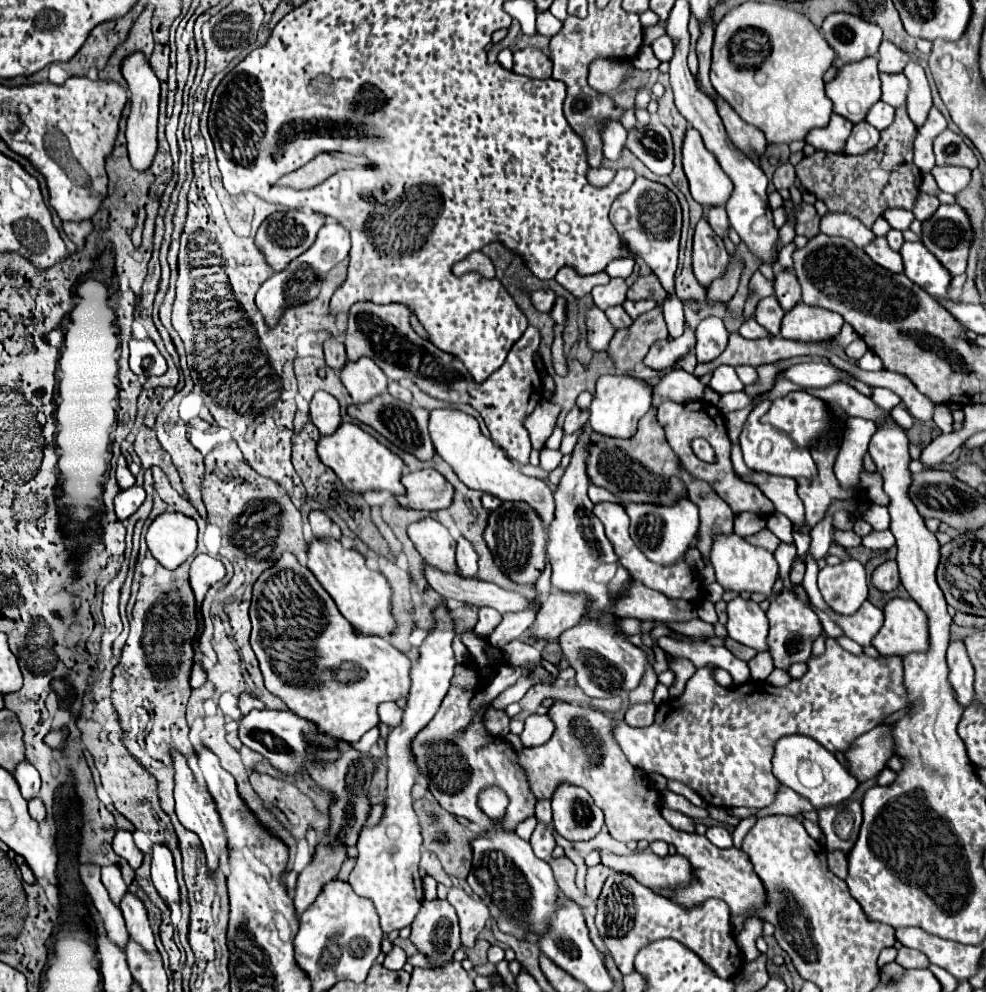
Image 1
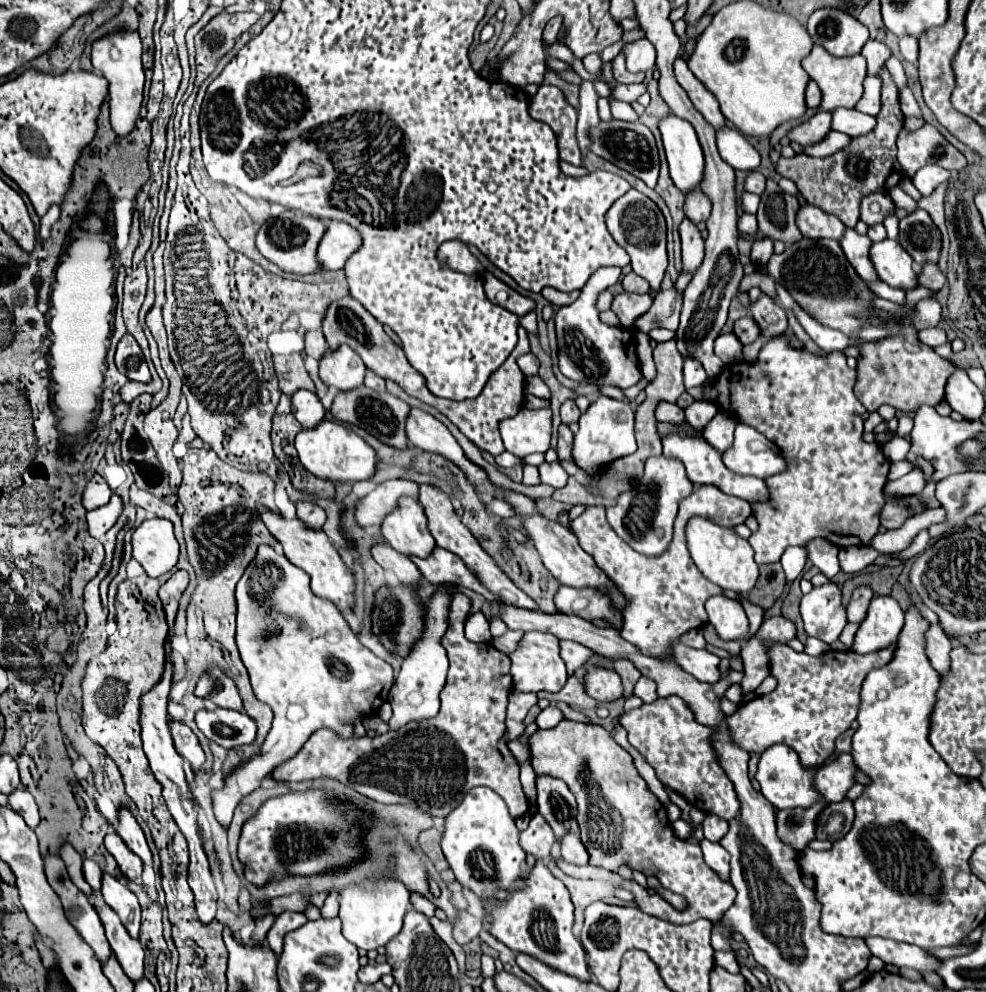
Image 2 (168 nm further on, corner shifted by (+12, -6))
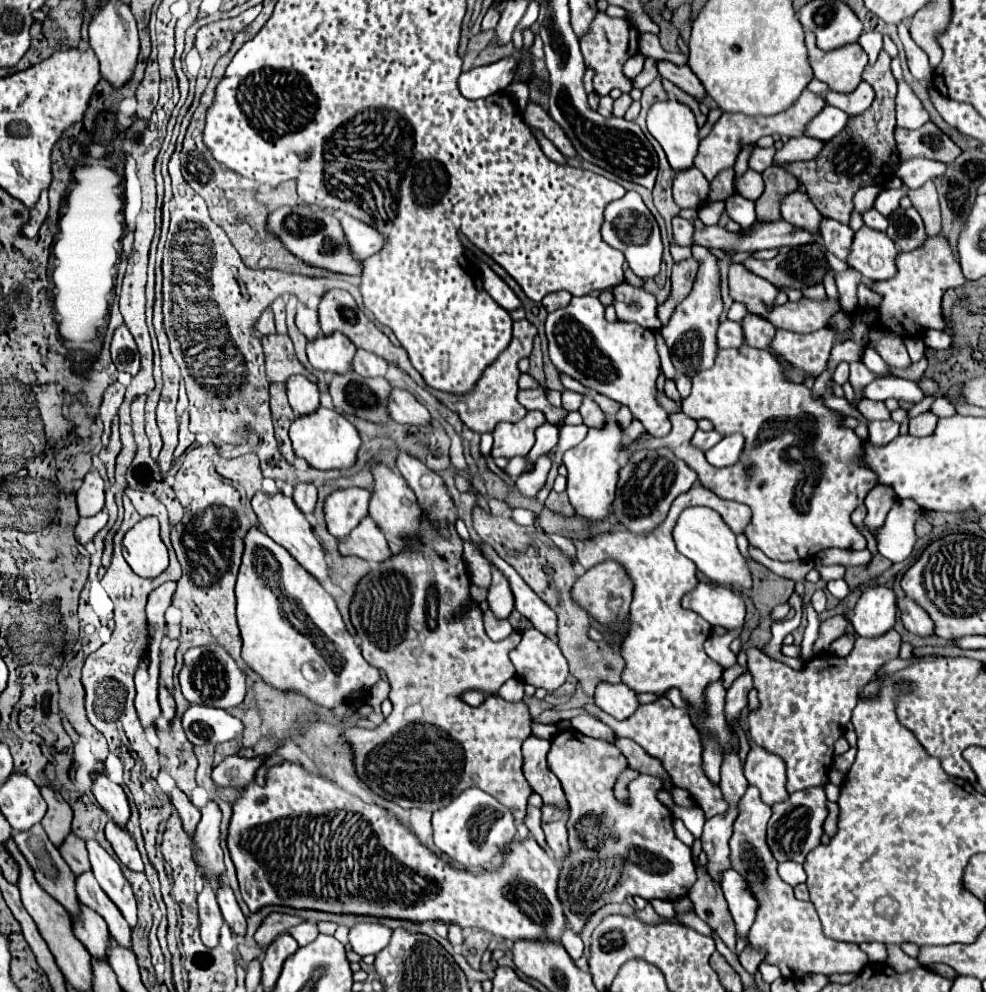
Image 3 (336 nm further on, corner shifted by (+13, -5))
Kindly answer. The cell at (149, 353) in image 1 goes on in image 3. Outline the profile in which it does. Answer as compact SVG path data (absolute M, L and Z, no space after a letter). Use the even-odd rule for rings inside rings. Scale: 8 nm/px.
M119 327L115 331L113 341L111 341L111 357L113 357L113 363L117 365L119 371L125 371L129 375L139 373L139 369L141 369L141 355L139 355L135 339L129 333L127 327Z

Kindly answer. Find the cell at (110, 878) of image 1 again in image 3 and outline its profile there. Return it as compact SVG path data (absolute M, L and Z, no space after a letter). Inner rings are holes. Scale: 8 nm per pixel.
M73 833L65 839L65 845L61 845L59 851L61 851L63 859L67 861L67 865L71 867L71 871L75 875L81 875L81 873L91 871L91 863L89 863L85 841L81 841L79 837L75 837Z

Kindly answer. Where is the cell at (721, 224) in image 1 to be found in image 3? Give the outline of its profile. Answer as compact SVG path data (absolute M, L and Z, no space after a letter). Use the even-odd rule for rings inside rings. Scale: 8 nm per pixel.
M687 169L685 173L677 173L673 181L673 197L681 209L699 209L709 199L709 181L703 177L699 169Z

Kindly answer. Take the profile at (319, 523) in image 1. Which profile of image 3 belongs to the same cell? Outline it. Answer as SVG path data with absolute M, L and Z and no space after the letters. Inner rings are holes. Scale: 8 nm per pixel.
M301 483L295 487L295 493L293 493L293 501L295 505L305 513L313 513L315 509L315 503L317 503L317 487L311 485L311 483Z

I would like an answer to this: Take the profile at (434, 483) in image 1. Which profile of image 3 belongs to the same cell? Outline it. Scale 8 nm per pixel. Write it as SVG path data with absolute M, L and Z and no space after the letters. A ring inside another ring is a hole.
M361 487L333 491L325 501L325 519L331 535L345 539L361 523L361 519L367 517L371 495L371 489Z

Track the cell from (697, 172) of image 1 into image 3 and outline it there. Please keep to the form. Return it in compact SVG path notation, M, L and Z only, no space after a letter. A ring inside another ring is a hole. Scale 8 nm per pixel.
M677 99L655 103L647 113L647 129L663 147L673 171L679 173L679 171L687 171L693 167L693 159L699 147L699 127L695 123L693 111L687 105L679 103Z

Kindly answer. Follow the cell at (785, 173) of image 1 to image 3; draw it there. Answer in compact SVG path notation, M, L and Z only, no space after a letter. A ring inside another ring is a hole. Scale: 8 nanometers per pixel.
M747 169L747 173L737 179L737 191L739 191L743 197L755 201L755 199L763 193L761 173L757 173L757 171L753 171L753 169Z

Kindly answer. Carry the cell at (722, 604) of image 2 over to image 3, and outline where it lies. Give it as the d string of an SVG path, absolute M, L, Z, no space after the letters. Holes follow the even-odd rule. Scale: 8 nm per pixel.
M701 581L691 593L683 597L683 605L699 613L705 621L727 631L735 631L743 625L745 603L729 587Z

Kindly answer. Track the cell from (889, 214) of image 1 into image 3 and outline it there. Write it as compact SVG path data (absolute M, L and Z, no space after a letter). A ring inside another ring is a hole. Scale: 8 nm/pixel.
M871 185L871 187L865 187L865 189L857 191L857 193L855 193L855 197L853 197L855 211L865 213L867 209L873 209L873 203L875 203L875 199L877 199L879 191L881 191L881 187L875 187L875 185Z

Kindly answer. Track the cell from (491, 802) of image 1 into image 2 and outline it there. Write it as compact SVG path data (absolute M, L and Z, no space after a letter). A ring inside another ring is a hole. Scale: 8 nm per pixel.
M478 786L468 790L462 804L446 816L440 846L462 886L468 886L482 900L496 900L494 888L506 888L510 892L512 884L520 880L520 864L526 854L518 844L518 834L504 800L494 790Z

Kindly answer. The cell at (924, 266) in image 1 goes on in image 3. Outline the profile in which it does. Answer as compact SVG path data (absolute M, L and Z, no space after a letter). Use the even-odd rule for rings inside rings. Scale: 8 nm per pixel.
M863 227L855 233L853 253L849 255L847 263L865 279L881 281L897 275L897 255L897 247L885 233Z

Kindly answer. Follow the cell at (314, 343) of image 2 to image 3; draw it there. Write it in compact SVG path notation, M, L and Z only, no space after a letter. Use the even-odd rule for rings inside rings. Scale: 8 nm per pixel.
M301 307L297 311L297 327L299 331L309 339L317 339L317 335L321 335L321 327L319 327L319 319L317 319L317 311L309 309L309 307Z

